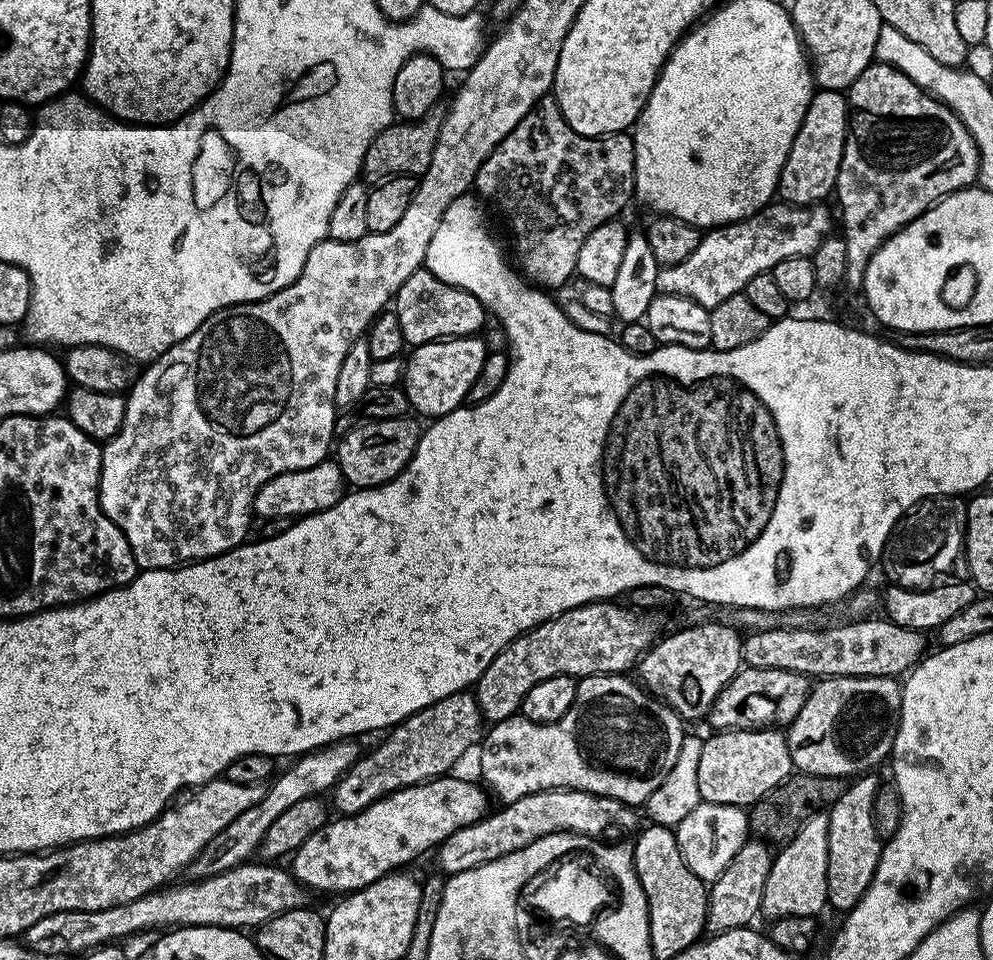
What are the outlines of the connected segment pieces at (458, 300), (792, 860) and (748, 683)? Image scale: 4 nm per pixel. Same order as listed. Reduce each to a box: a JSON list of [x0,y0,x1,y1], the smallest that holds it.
[[394,266,486,346],[761,814,828,921],[706,666,810,732]]

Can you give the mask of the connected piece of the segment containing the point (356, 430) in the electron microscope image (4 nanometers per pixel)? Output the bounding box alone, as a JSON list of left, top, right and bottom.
[334,416,421,489]

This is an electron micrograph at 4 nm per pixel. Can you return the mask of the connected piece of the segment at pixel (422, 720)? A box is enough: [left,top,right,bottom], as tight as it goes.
[331,690,486,816]

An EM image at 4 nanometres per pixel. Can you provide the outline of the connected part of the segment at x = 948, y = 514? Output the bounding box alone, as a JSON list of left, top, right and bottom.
[882,495,968,585]

